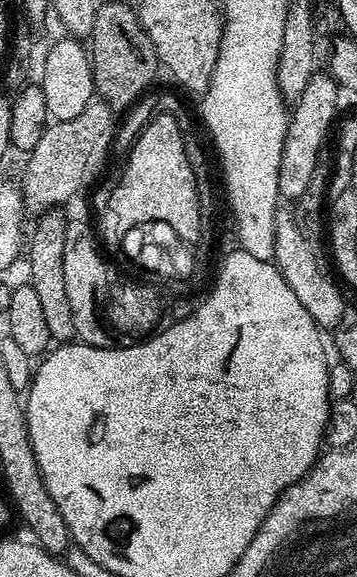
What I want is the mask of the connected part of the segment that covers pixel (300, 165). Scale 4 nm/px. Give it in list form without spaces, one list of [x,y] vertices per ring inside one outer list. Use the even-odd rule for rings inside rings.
[[[317,72],[313,74],[310,84],[306,84],[306,92],[302,92],[302,96],[295,99],[294,109],[288,120],[288,135],[284,141],[278,176],[280,192],[285,199],[295,200],[302,196],[315,166],[322,161],[320,149],[323,148],[324,141],[328,138],[328,129],[336,118],[336,105],[340,102],[340,94],[341,87],[330,73]]]

